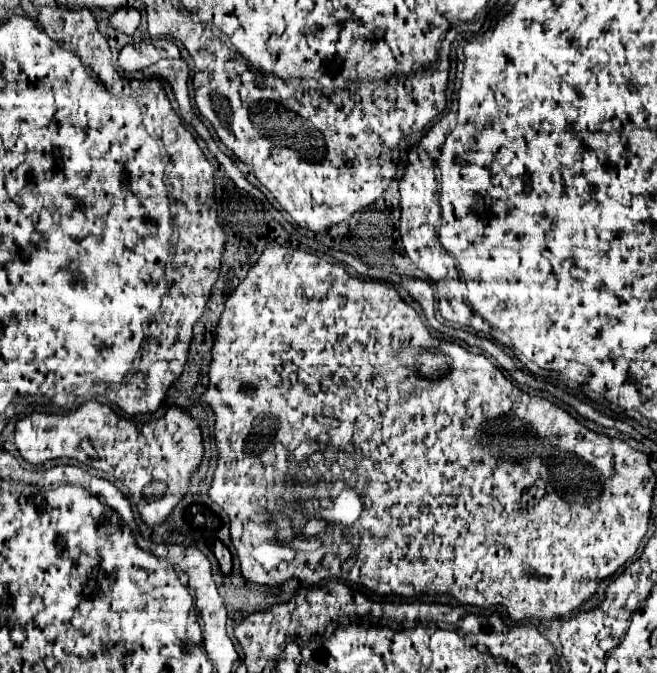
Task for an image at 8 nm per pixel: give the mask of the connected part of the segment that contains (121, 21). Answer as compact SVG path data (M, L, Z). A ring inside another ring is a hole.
M121 8L121 10L117 10L111 18L109 18L109 22L111 22L111 26L115 28L115 30L119 30L119 32L123 32L123 34L127 34L127 36L133 36L133 32L137 30L137 26L139 26L139 12L137 10L133 10L133 8Z

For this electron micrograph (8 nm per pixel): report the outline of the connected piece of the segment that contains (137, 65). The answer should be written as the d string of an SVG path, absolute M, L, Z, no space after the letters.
M151 40L147 42L139 42L139 44L127 44L121 54L119 54L119 66L123 72L139 72L145 66L151 66L155 62L159 62L161 58L171 56L177 58L179 56L179 48L171 42L171 40Z

